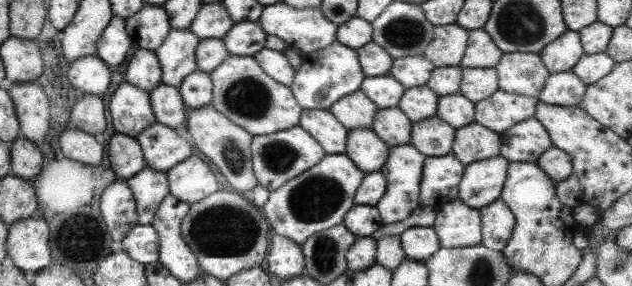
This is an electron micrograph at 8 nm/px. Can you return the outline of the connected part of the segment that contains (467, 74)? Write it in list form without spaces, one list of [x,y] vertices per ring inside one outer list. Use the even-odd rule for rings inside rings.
[[[461,68],[459,94],[471,103],[478,103],[498,90],[494,68]]]

